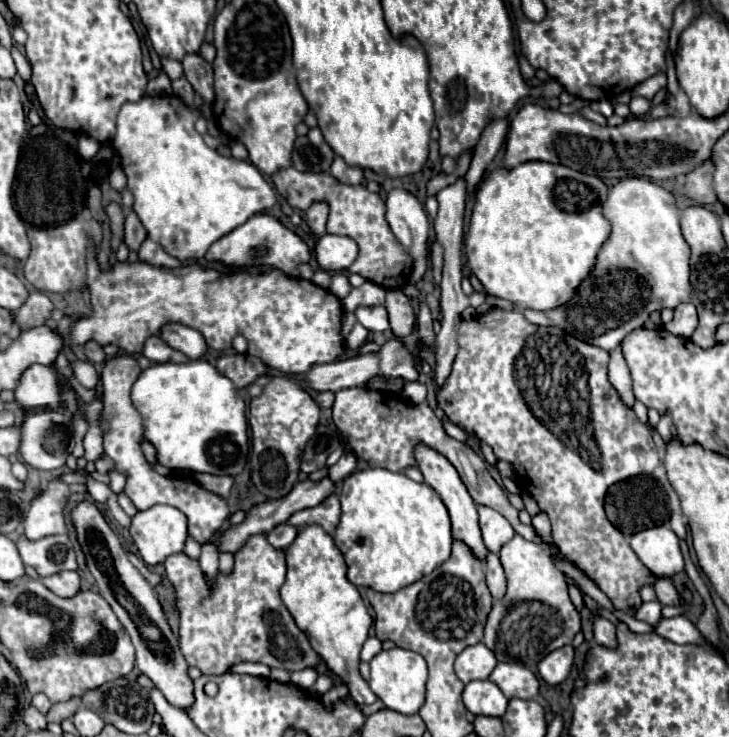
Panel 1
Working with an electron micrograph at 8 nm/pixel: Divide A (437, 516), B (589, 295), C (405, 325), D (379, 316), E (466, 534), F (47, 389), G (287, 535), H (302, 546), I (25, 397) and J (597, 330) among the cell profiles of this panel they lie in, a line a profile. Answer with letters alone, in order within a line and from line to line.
A
B J
C
D
E
F I
G
H

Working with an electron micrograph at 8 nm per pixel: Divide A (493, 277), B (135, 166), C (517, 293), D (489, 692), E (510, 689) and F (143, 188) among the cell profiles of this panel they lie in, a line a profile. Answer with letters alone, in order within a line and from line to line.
A C
B F
D
E

